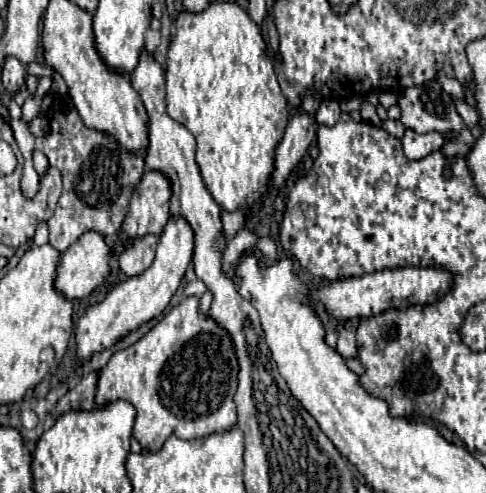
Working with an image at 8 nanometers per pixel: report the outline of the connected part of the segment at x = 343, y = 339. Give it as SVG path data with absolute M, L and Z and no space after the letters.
M338 326L338 332L340 332L340 338L338 338L336 350L344 358L356 358L356 334L344 326Z

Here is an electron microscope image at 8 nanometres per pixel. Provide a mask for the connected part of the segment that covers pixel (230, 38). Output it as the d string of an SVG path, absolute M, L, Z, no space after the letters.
M212 2L202 12L182 10L178 14L176 34L166 54L166 104L168 116L194 134L198 144L196 162L216 204L230 212L240 206L256 210L274 170L276 144L284 136L290 112L262 32L238 2Z

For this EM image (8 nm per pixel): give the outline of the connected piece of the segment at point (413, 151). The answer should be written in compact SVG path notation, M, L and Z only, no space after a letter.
M406 130L404 138L402 138L402 146L404 146L404 154L410 160L420 160L424 156L428 156L430 152L438 150L444 144L442 134L430 132L430 134L416 134L414 130Z

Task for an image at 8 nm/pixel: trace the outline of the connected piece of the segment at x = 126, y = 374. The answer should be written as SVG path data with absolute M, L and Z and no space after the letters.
M188 296L178 306L174 306L150 332L146 332L136 344L112 354L110 362L100 370L96 406L114 400L128 400L136 406L134 438L142 448L156 452L162 448L164 440L176 432L178 438L204 438L214 432L224 432L236 422L236 374L238 362L228 330L224 330L208 314L198 312L200 298Z

